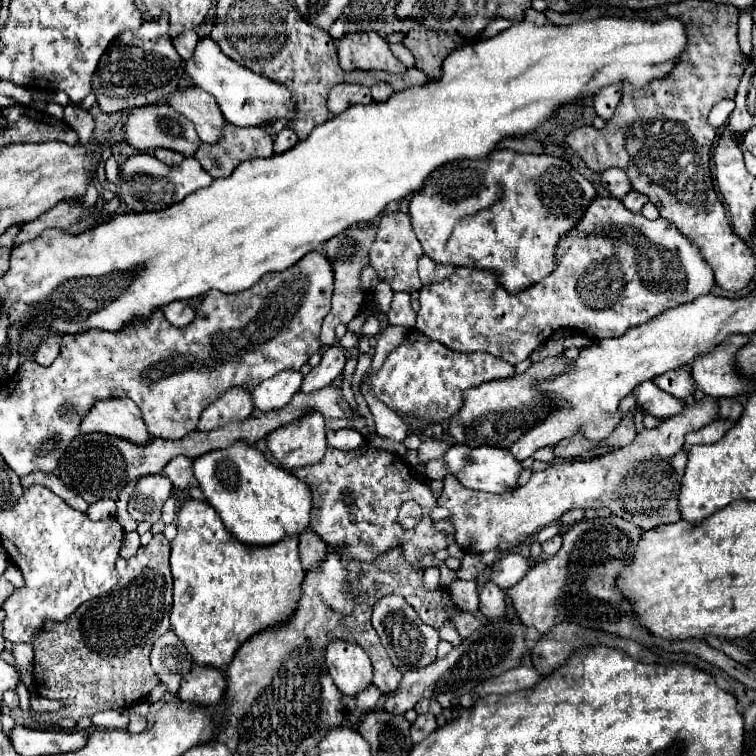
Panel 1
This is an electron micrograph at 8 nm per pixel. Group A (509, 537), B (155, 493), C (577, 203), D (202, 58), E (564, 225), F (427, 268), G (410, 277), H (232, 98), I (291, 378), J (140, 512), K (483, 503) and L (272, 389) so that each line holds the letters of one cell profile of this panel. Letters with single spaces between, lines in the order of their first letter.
A K
B J
C E
D H
F
G
I L

